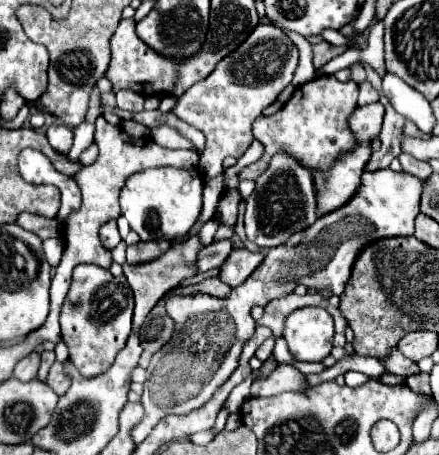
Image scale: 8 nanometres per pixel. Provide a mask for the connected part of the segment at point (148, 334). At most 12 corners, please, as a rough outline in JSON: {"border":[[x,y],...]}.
{"border":[[170,293],[154,305],[140,329],[142,357],[148,367],[168,343],[174,323],[164,311]]}

